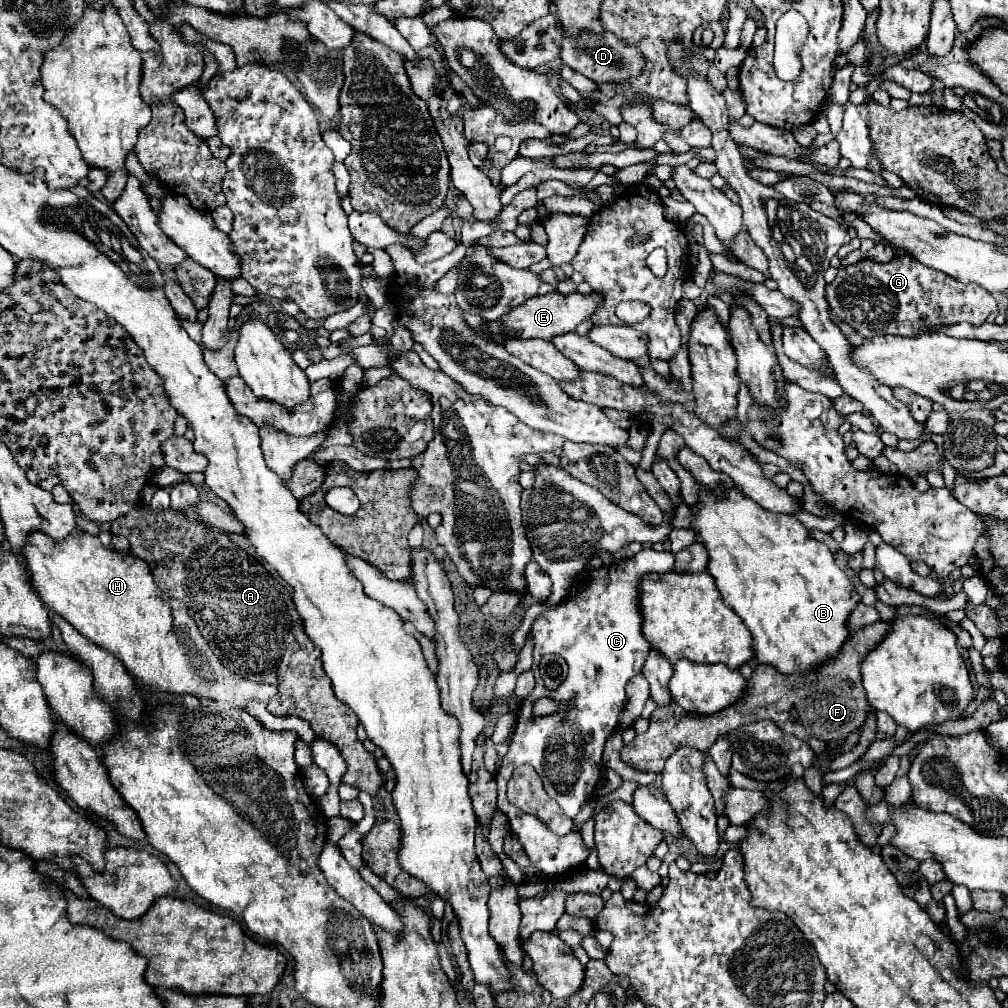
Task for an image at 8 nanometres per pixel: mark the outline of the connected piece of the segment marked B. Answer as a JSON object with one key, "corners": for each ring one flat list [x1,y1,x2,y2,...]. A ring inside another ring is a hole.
{"corners":[[738,489,700,493,700,501,692,509,696,541,700,541,710,555,708,573,716,579,724,603,728,603,728,607,740,615,748,631,752,631,756,661,776,667,782,675,808,675,824,667,824,663,830,663,850,639,848,617,860,603,860,595,844,571,836,567,830,549,812,539,808,529,792,515,764,511]]}

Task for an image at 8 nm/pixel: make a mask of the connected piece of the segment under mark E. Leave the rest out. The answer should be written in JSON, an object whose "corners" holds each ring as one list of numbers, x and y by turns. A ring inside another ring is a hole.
{"corners":[[552,291,548,295,542,295,542,297,532,297,528,299,526,303,518,305,516,309,512,309,510,313,502,315,500,319,494,319,494,321,484,321,482,329,476,329,472,327,474,333,478,335,490,335,494,343,500,343,504,345,506,343,506,337,512,335,512,337,518,337,518,339,554,339,558,335,564,335,564,333,570,333,576,329,576,325,584,319,590,319,592,317,592,311,598,307,600,303,600,295,592,293,588,297,580,295,580,293,572,293,572,295,562,295,558,291]]}

